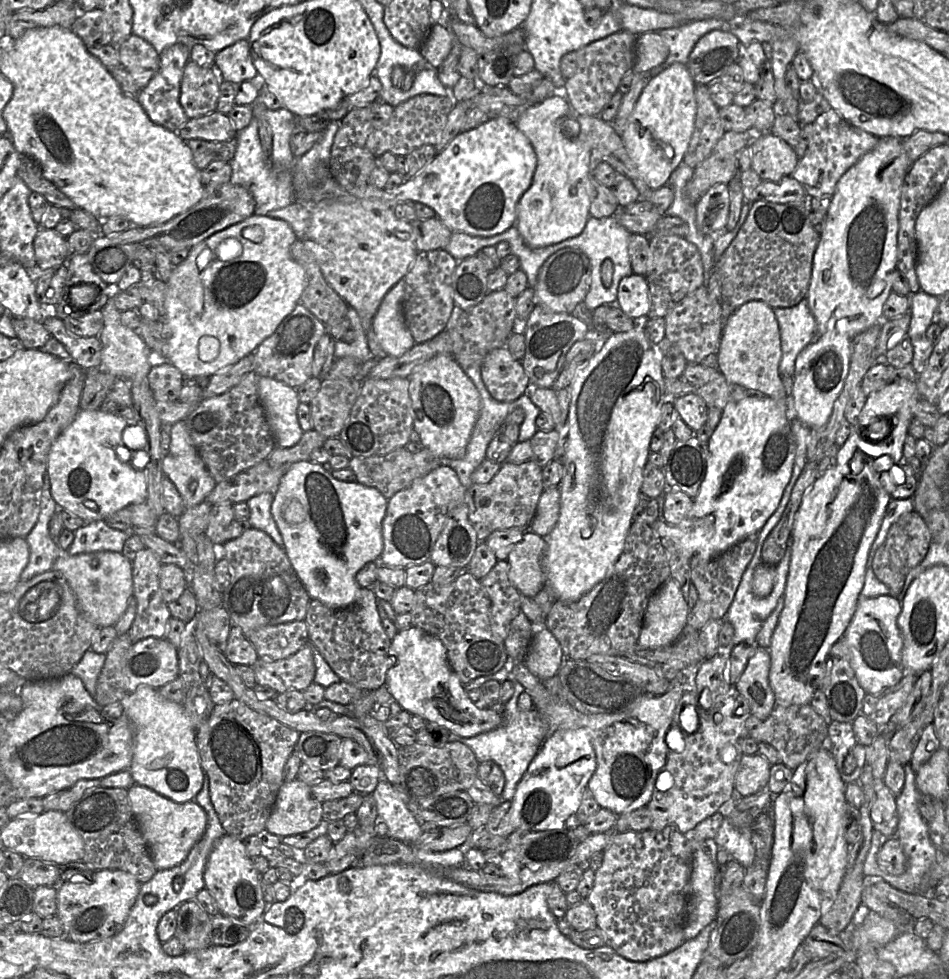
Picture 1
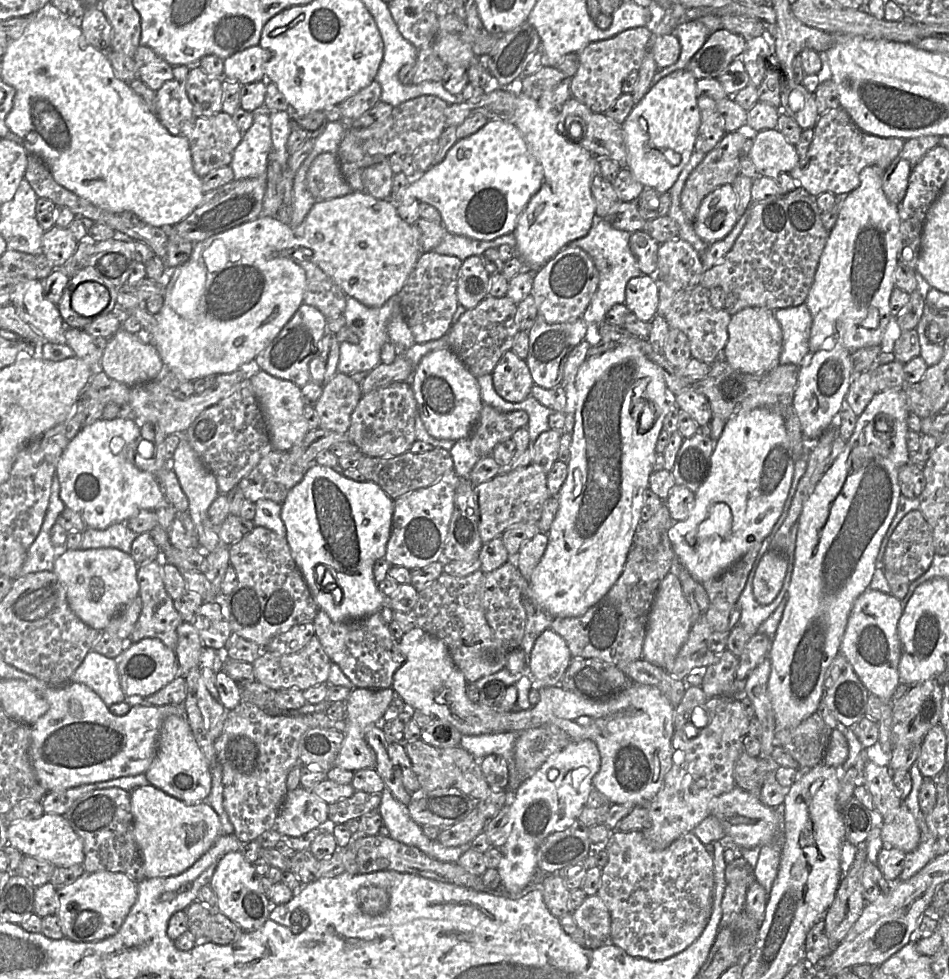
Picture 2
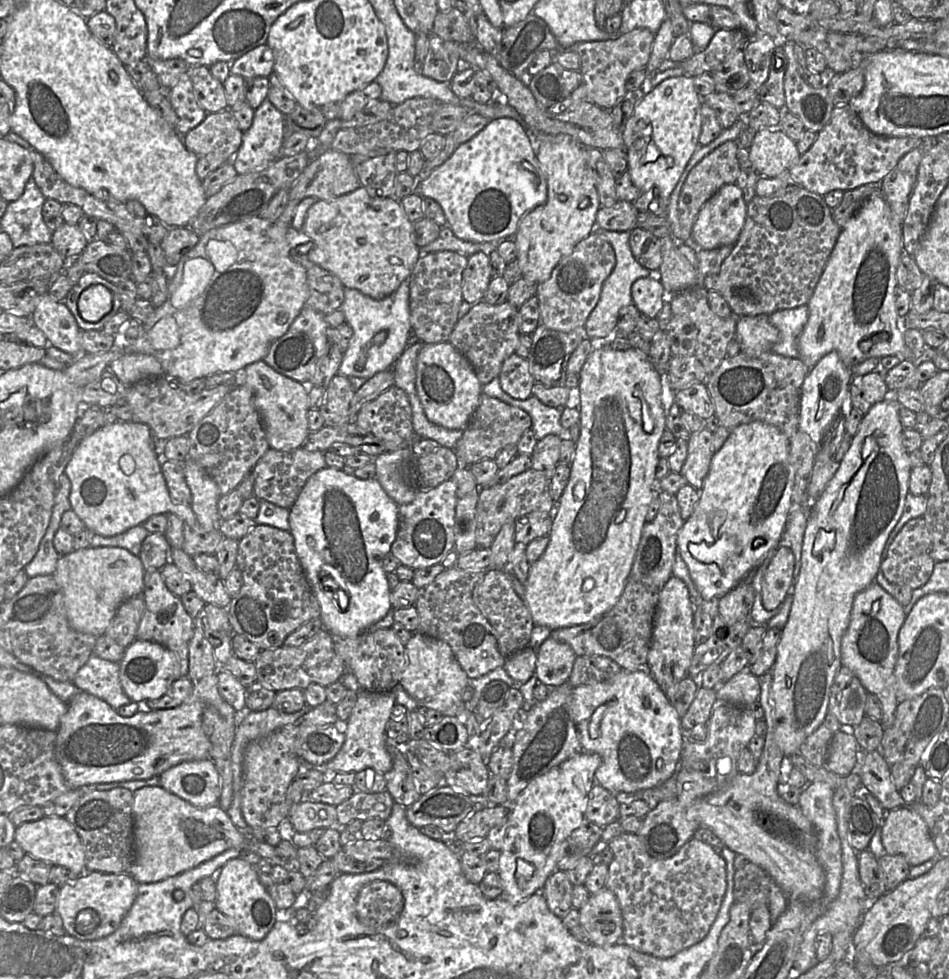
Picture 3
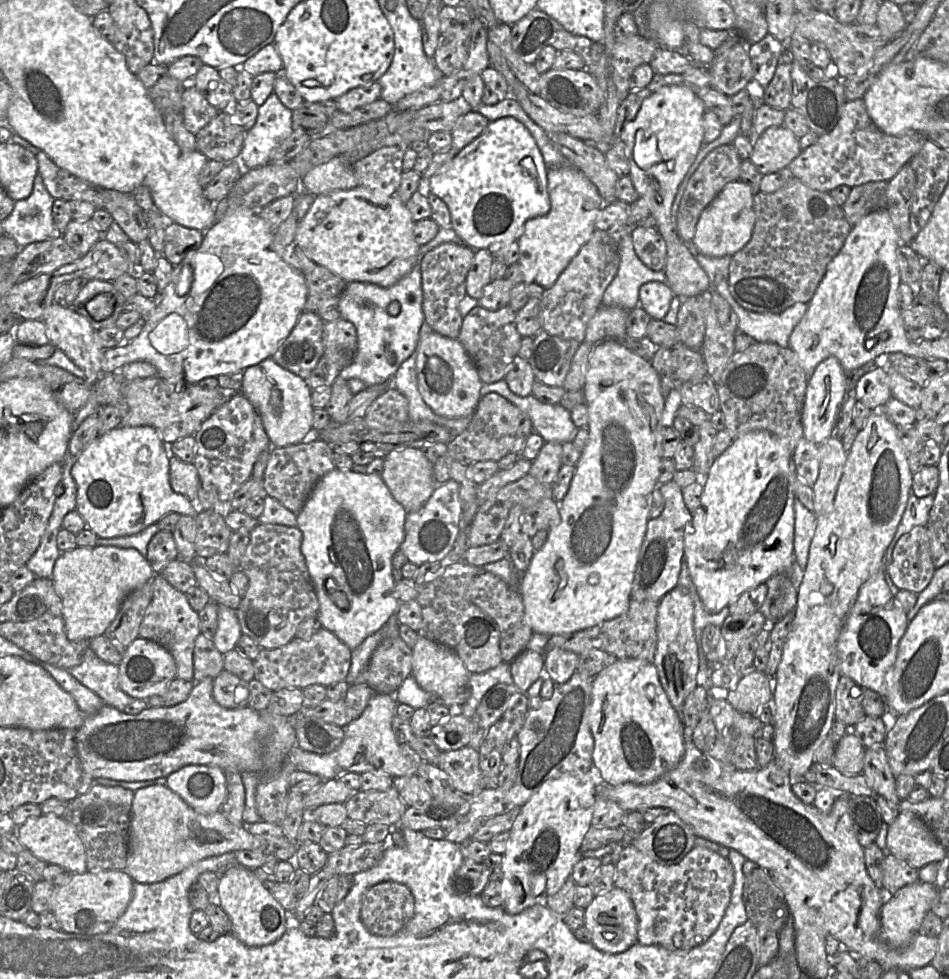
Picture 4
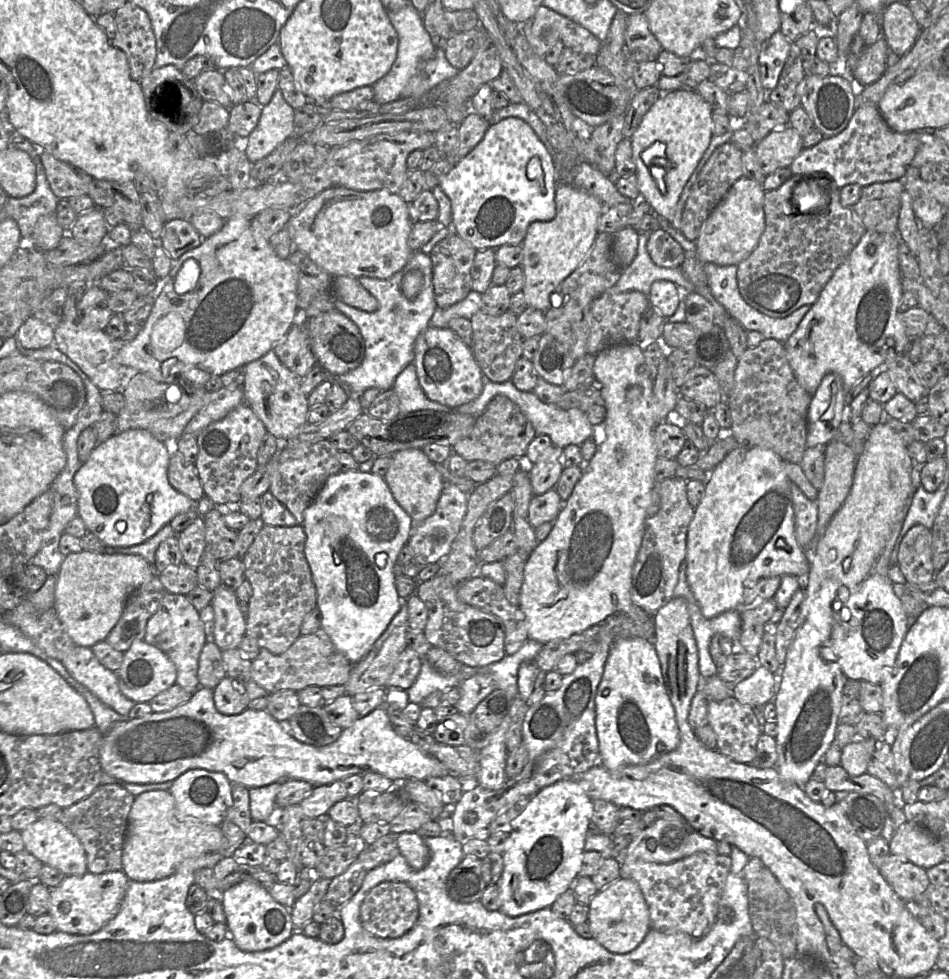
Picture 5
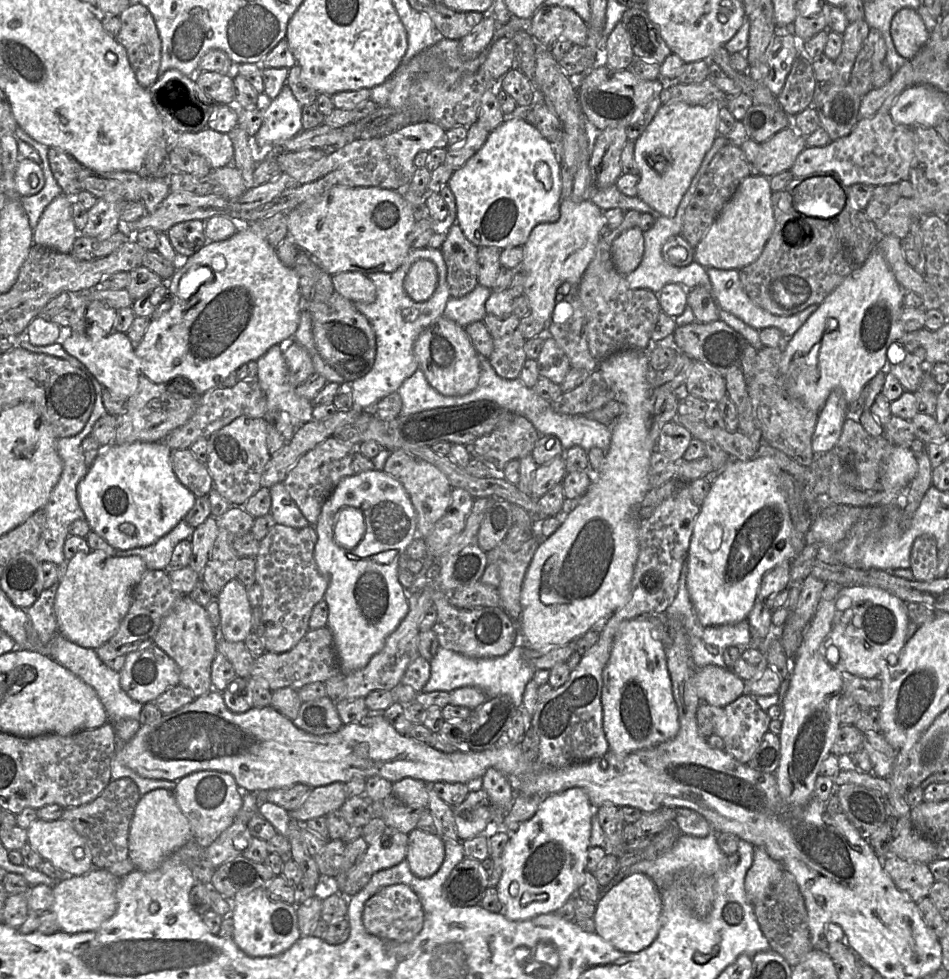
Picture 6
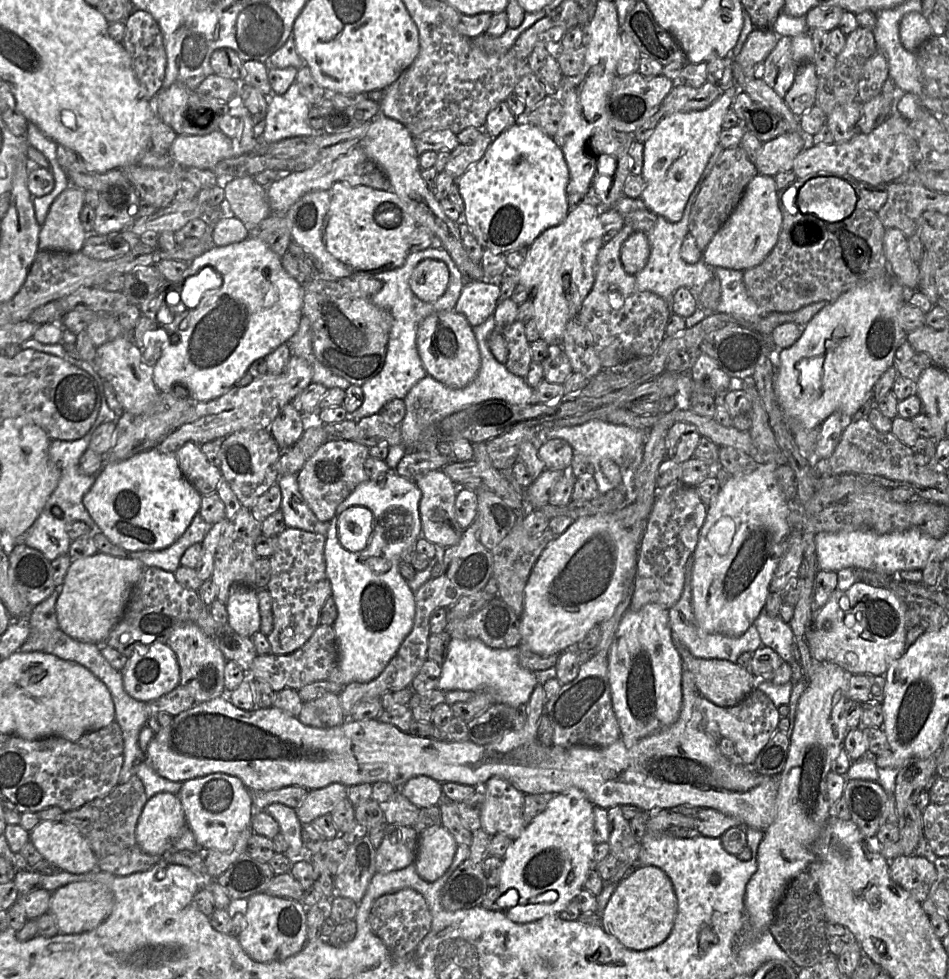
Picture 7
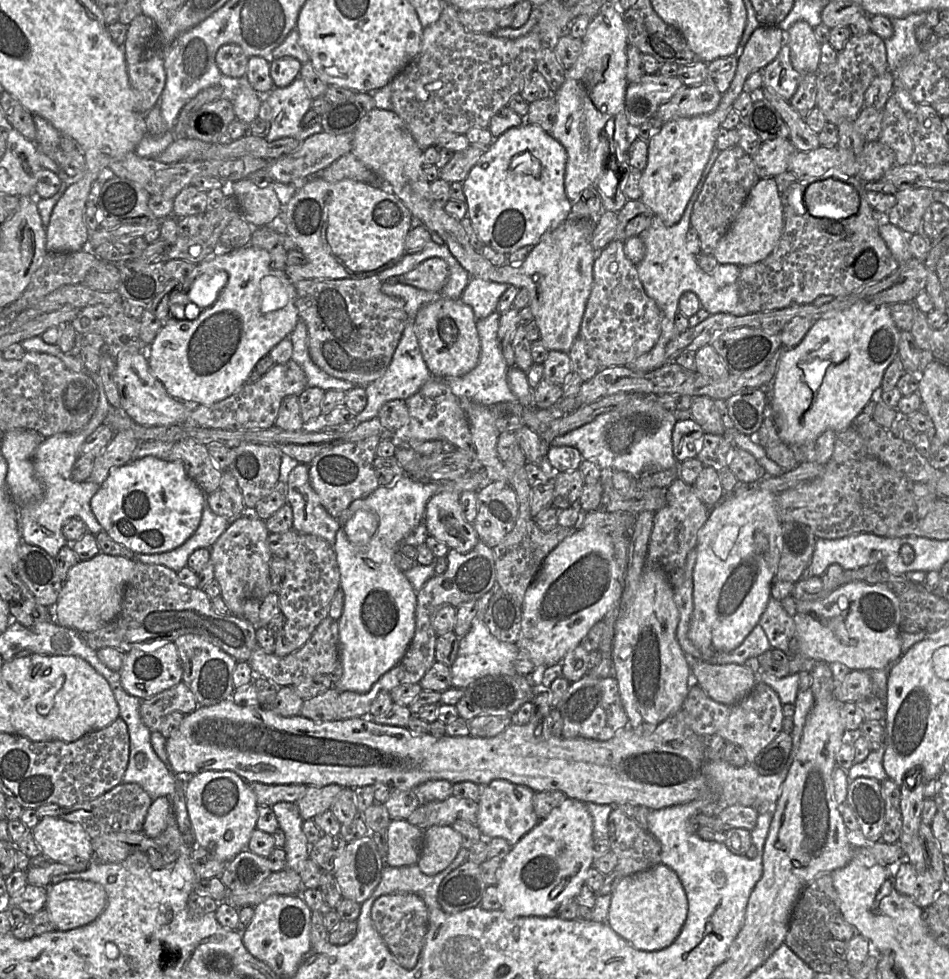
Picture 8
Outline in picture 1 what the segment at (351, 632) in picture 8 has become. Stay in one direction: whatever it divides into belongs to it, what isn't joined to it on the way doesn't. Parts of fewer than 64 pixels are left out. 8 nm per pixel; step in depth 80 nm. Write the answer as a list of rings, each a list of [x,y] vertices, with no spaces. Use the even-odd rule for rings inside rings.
[[[300,461],[292,464],[282,477],[278,490],[274,494],[271,514],[283,537],[283,548],[311,599],[317,599],[330,608],[341,609],[352,606],[356,601],[358,592],[362,588],[356,581],[356,574],[358,571],[367,563],[377,562],[381,556],[383,551],[382,524],[386,514],[388,500],[375,488],[365,486],[356,481],[344,482],[334,478],[330,470],[332,469],[329,468],[328,464],[318,464],[312,461]]]

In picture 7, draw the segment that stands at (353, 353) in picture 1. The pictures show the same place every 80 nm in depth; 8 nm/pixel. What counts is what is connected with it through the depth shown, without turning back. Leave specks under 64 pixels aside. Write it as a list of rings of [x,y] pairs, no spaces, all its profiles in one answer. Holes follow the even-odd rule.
[[[427,251],[427,252],[409,252],[407,255],[407,258],[404,262],[404,264],[398,268],[388,270],[388,271],[383,271],[374,274],[374,278],[382,282],[382,288],[381,290],[374,296],[372,296],[371,302],[380,307],[388,310],[392,317],[393,317],[393,324],[392,328],[390,330],[389,334],[389,340],[388,340],[388,345],[387,345],[387,352],[386,352],[386,358],[385,358],[385,363],[383,366],[383,369],[379,374],[377,374],[375,377],[364,383],[361,388],[363,390],[364,394],[364,400],[360,408],[358,408],[355,412],[350,414],[349,418],[352,418],[356,424],[359,420],[361,420],[364,417],[368,417],[374,414],[379,414],[380,410],[382,407],[388,403],[389,401],[393,399],[404,399],[407,393],[410,391],[410,389],[417,384],[421,379],[426,377],[428,374],[422,364],[422,361],[420,359],[418,349],[417,349],[417,333],[418,333],[418,328],[421,324],[421,322],[428,317],[429,315],[439,312],[439,311],[446,311],[446,310],[453,310],[452,306],[452,295],[451,295],[451,290],[450,290],[450,277],[449,277],[449,284],[448,287],[445,291],[445,293],[440,296],[436,301],[433,302],[424,302],[420,300],[411,290],[409,286],[409,278],[410,275],[413,271],[413,269],[417,266],[417,264],[427,258],[433,258],[440,260],[444,262],[450,272],[450,264],[447,260],[445,260],[443,257],[439,257],[436,255],[436,251]]]

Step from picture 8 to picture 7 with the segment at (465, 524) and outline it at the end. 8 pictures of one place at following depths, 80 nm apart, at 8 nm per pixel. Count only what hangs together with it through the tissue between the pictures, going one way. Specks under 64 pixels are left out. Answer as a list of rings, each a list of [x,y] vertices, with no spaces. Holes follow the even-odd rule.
[[[433,470],[425,473],[415,481],[421,491],[419,505],[422,537],[436,544],[439,548],[456,545],[465,529],[462,529],[455,516],[455,501],[459,487],[442,470]]]

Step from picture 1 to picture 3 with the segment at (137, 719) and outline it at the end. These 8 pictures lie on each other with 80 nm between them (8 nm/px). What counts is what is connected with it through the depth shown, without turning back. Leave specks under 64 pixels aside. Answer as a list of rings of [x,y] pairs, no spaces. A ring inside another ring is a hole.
[[[209,760],[181,762],[159,775],[160,786],[198,808],[218,805],[221,781]]]

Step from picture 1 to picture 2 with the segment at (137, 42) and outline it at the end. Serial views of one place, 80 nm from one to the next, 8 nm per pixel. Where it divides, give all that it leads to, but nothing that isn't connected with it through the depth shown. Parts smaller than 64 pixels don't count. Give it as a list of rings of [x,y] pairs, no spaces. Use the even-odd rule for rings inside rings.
[[[140,45],[133,56],[133,60],[138,79],[154,91],[157,91],[173,77],[173,66],[147,46]]]

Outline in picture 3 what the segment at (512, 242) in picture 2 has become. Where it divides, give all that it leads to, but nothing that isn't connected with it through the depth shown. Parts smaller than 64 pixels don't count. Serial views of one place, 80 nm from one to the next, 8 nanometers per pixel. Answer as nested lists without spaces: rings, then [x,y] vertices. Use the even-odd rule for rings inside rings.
[[[448,226],[442,227],[439,236],[430,244],[421,247],[421,255],[437,251],[453,251],[467,257],[476,252],[484,252],[489,255],[492,251],[496,250],[501,241],[489,242],[470,242],[456,237],[453,231]]]

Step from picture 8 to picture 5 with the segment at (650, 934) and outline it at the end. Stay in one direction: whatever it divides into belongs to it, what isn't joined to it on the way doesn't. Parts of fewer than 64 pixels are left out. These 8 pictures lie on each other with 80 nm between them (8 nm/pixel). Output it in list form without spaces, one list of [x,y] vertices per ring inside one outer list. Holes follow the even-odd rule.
[[[618,878],[599,891],[589,906],[588,924],[592,938],[607,951],[627,954],[635,950],[651,930],[649,908],[636,881]]]

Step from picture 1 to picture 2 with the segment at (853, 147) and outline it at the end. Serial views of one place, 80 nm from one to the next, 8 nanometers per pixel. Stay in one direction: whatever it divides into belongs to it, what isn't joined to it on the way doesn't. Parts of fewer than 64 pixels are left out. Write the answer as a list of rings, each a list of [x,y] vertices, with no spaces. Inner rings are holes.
[[[841,107],[821,115],[813,130],[814,137],[806,156],[790,174],[800,187],[815,197],[824,192],[847,195],[859,186],[859,175],[865,167],[876,165],[887,169],[905,143],[900,138],[883,138],[863,132]]]

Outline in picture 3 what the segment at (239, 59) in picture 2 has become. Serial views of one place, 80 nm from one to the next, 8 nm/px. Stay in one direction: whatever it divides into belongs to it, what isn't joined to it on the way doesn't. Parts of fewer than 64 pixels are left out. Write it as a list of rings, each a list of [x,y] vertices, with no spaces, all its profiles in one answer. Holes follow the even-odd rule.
[[[264,44],[233,61],[230,64],[230,72],[248,80],[256,77],[269,77],[273,72],[273,66],[273,52]]]

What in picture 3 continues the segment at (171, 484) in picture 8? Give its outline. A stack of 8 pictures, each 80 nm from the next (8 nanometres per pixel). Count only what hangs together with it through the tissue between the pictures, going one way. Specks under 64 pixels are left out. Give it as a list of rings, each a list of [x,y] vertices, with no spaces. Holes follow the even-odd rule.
[[[118,420],[103,425],[77,445],[64,474],[71,482],[71,510],[94,534],[115,536],[156,514],[173,513],[188,524],[197,521],[191,505],[172,500],[155,451],[153,433],[146,424]]]

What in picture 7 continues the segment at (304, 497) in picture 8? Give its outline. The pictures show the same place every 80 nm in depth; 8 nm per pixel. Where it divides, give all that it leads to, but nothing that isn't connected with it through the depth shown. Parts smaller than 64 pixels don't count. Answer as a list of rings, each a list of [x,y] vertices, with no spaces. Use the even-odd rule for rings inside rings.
[[[297,474],[280,477],[278,485],[282,494],[280,510],[286,526],[326,536],[328,523],[320,521],[304,500],[299,490]]]

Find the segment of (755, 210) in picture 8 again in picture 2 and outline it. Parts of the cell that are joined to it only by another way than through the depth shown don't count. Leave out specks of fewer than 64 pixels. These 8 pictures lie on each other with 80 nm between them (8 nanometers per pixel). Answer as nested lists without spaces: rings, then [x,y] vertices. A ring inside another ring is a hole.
[[[725,184],[702,200],[693,228],[700,239],[711,245],[727,236],[737,221],[736,195],[732,185]]]

